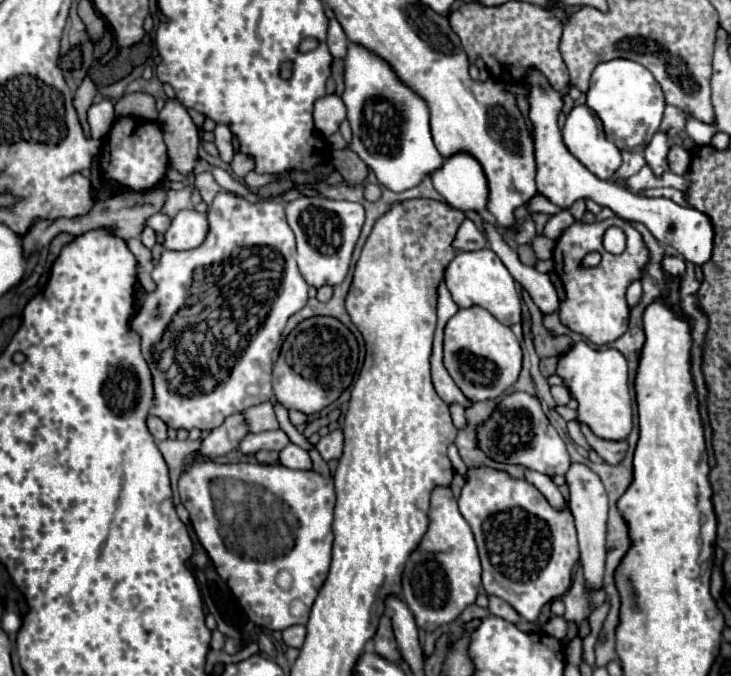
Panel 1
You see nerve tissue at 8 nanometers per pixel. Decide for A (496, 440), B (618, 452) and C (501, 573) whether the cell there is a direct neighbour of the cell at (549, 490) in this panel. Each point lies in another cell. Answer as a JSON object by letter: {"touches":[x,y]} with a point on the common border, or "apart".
{"A":{"touches":[539,472]},"B":"apart","C":{"touches":[544,496]}}

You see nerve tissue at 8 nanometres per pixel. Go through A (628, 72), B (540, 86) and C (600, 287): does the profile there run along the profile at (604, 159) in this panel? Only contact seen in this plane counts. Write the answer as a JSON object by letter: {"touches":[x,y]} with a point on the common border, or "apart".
{"A":{"touches":[603,127]},"B":{"touches":[580,161]},"C":"apart"}

